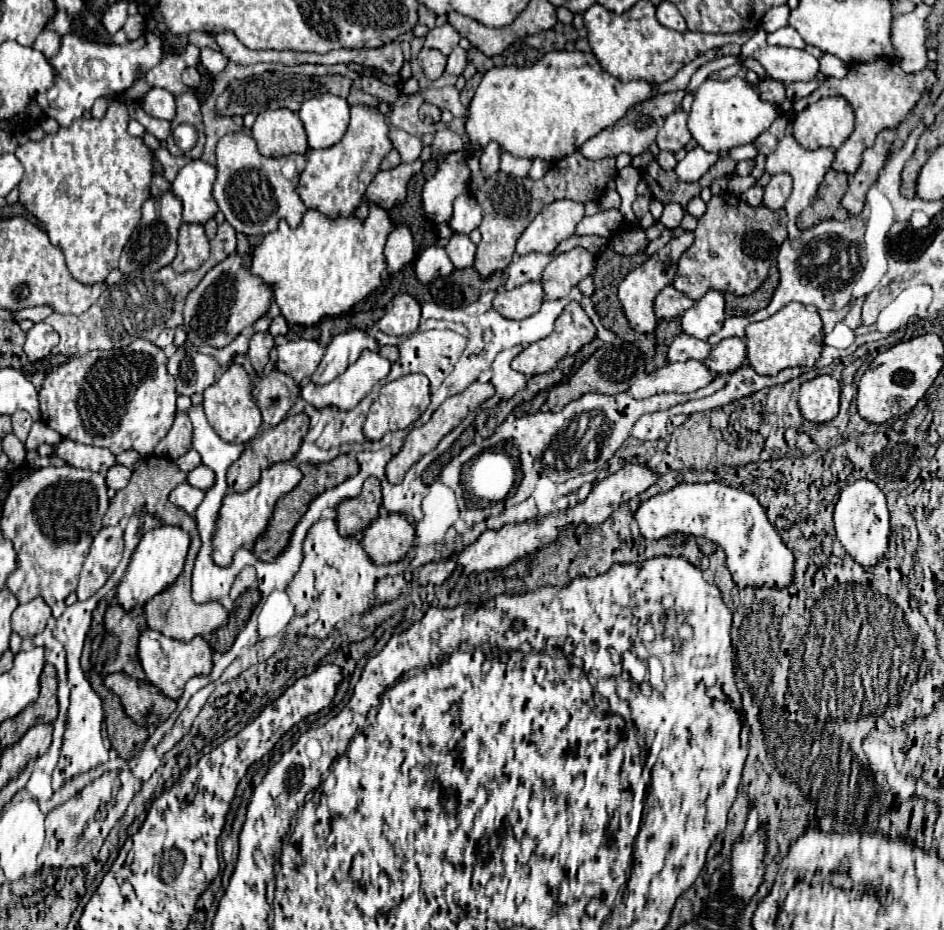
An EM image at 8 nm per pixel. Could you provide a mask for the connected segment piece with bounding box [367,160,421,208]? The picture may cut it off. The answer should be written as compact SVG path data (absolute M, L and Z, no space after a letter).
M417 160L413 164L399 164L393 170L379 172L367 188L369 198L373 198L373 202L381 202L381 206L385 206L385 208L391 208L393 204L397 204L405 198L407 182L419 170L421 170L421 162Z

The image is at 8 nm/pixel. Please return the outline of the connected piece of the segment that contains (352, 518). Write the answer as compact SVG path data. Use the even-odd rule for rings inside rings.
M367 478L357 498L341 500L337 506L337 530L341 536L361 534L365 526L377 518L381 506L381 484L377 478Z

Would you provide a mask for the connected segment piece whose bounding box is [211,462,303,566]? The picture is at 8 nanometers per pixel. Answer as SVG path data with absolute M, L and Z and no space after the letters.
M277 462L273 466L269 466L267 470L263 470L261 480L251 486L245 492L227 492L221 508L219 508L219 518L215 522L215 532L211 536L211 558L217 566L229 566L233 552L241 546L251 548L255 538L265 530L273 506L275 502L287 494L289 490L293 490L297 486L297 482L303 478L303 474L299 472L299 468L293 462Z

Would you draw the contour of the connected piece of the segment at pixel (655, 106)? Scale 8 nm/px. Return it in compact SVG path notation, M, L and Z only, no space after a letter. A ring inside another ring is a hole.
M669 92L669 94L661 94L661 96L655 96L651 100L645 100L643 104L637 104L633 110L629 110L625 114L625 118L621 118L617 124L613 124L611 128L605 128L603 132L599 132L597 136L589 138L581 148L579 152L591 160L591 162L597 162L601 158L607 158L607 156L617 156L621 152L629 154L629 156L637 156L641 152L645 152L653 142L655 142L655 136L659 132L659 128L663 126L663 118L667 118L669 114L673 114L681 100L683 100L683 94L685 92Z

